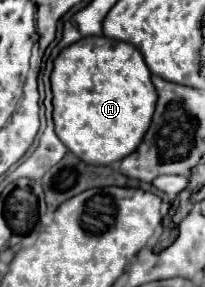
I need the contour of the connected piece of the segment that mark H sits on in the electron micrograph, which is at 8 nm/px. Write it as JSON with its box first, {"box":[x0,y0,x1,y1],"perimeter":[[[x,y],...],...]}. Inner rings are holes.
{"box":[51,36,157,164],"perimeter":[[[89,36],[61,50],[53,62],[51,90],[55,132],[87,164],[113,164],[131,154],[143,140],[157,102],[141,52],[107,36]]]}

